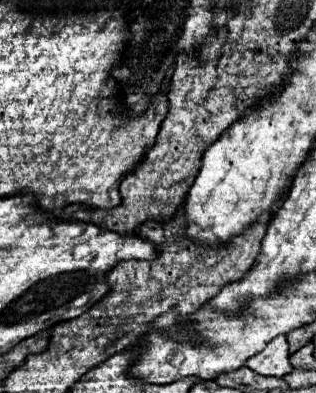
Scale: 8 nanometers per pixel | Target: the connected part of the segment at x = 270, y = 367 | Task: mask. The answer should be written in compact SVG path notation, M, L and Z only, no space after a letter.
M279 335L271 339L263 351L249 357L245 363L249 369L261 373L261 375L273 375L273 377L285 377L293 371L293 365L289 361L289 349L285 335Z

